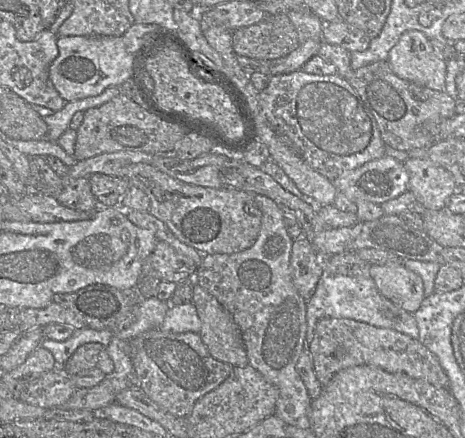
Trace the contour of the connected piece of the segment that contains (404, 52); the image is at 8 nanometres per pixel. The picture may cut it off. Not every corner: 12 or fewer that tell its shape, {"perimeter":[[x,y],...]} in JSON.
{"perimeter":[[420,31],[387,60],[398,77],[445,91],[446,61]]}

